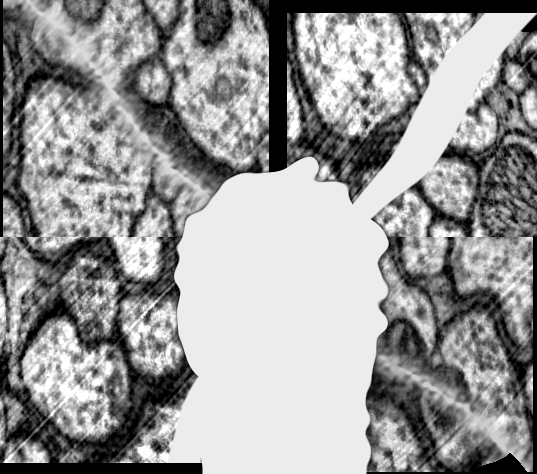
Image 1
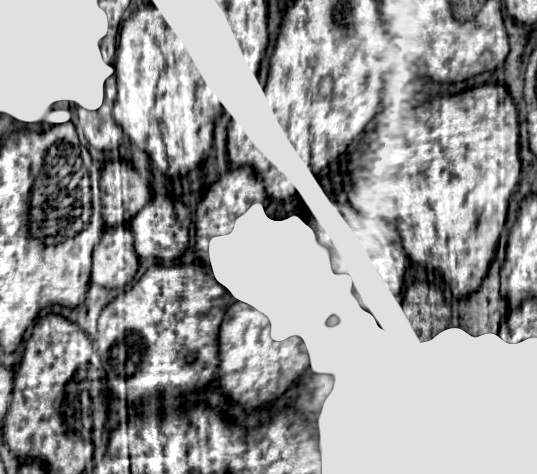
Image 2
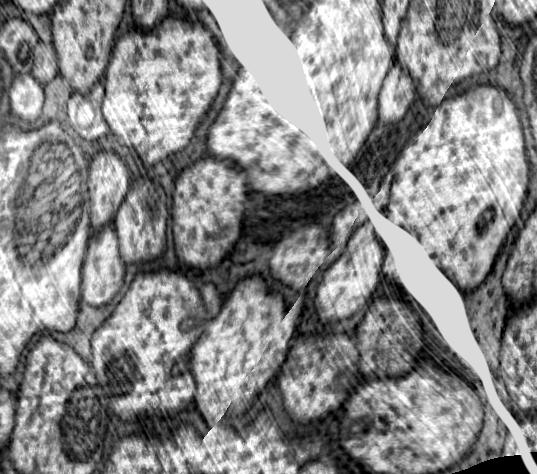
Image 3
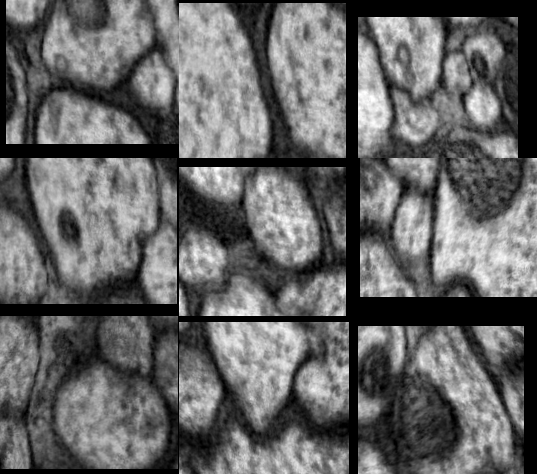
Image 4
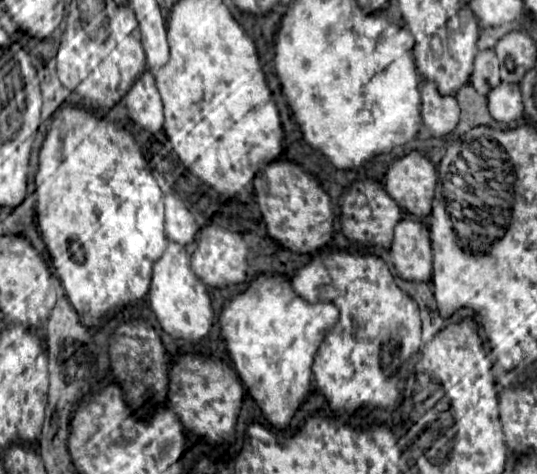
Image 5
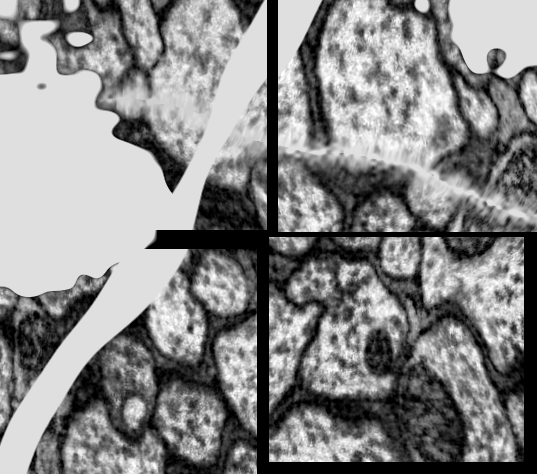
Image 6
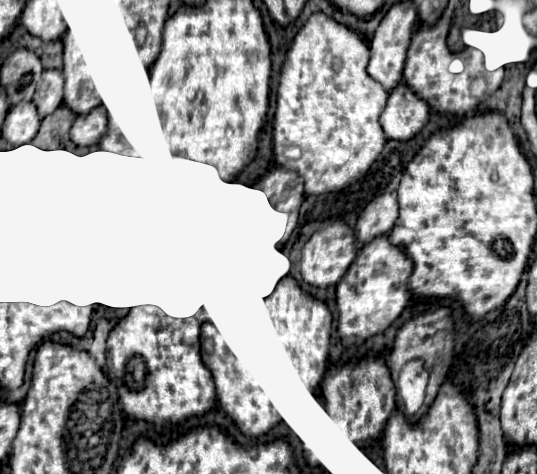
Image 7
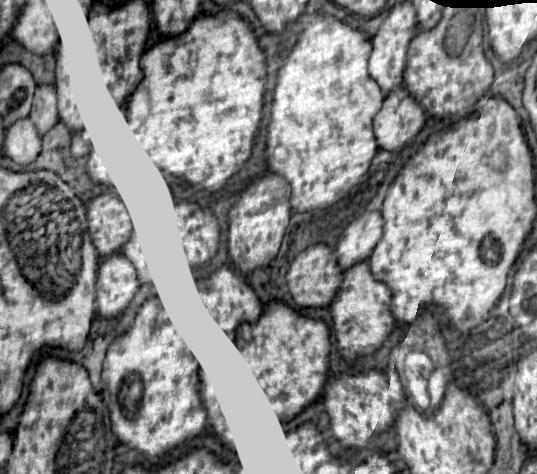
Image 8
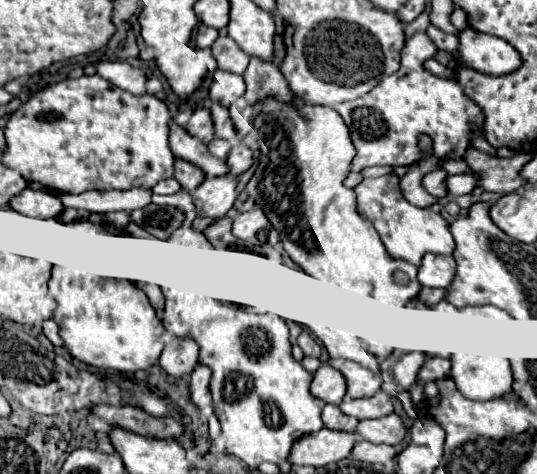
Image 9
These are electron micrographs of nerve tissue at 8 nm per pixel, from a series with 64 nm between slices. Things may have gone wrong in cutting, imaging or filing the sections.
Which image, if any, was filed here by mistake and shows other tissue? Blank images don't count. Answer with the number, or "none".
9

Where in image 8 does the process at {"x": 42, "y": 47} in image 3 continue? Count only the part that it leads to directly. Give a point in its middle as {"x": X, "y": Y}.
{"x": 45, "y": 115}

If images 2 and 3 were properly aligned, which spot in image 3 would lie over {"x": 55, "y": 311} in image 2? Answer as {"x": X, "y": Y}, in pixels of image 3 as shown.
{"x": 48, "y": 330}

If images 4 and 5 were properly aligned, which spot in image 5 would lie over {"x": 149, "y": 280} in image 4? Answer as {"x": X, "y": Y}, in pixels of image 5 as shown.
{"x": 161, "y": 299}

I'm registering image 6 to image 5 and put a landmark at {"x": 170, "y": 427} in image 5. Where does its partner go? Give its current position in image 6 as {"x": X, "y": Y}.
{"x": 154, "y": 440}

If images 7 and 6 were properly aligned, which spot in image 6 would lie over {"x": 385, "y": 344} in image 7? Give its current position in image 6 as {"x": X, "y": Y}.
{"x": 161, "y": 373}

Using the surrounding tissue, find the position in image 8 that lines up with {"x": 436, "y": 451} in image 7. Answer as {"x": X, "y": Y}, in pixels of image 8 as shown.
{"x": 451, "y": 442}

